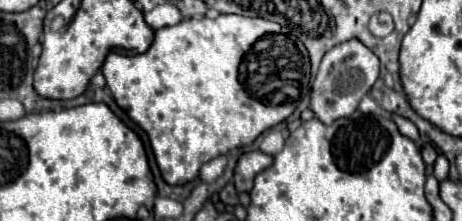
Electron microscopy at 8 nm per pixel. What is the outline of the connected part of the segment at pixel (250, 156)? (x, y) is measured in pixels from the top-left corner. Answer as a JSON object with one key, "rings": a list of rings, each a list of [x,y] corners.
{"rings":[[[252,151],[252,153],[244,153],[234,169],[234,185],[238,189],[238,193],[242,191],[252,191],[252,183],[254,177],[272,165],[272,157],[262,153],[262,151]]]}

